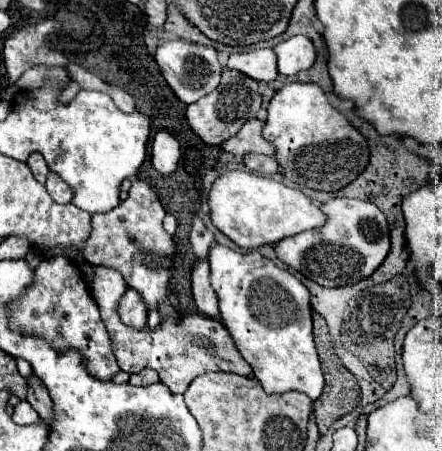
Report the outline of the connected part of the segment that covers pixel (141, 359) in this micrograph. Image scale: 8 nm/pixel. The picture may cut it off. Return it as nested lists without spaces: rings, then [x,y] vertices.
[[[102,265],[94,269],[92,297],[100,307],[102,321],[110,333],[112,349],[122,371],[138,373],[142,369],[154,369],[158,371],[160,381],[166,387],[170,387],[170,391],[174,393],[184,393],[196,377],[210,371],[226,371],[236,375],[252,373],[252,367],[238,353],[234,339],[228,335],[226,327],[216,319],[210,319],[204,315],[186,315],[178,323],[174,323],[172,319],[162,321],[162,325],[156,331],[138,331],[124,325],[116,311],[116,297],[124,295],[124,287],[126,287],[126,281],[116,269],[102,267]]]

